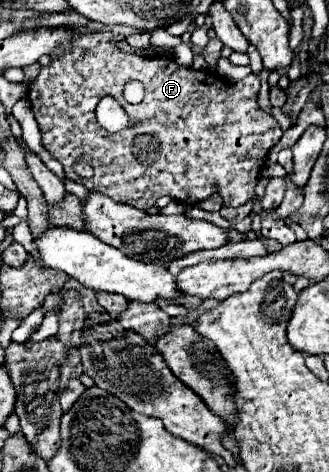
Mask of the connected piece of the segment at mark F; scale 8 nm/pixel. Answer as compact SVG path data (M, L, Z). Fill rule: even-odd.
M106 30L106 32L84 34L84 36L80 36L80 40L76 40L76 44L72 44L72 48L68 48L68 52L52 52L52 56L50 56L52 62L50 62L48 66L44 66L44 68L40 70L40 74L36 76L36 80L28 86L28 100L30 100L30 104L32 104L34 118L36 118L38 126L40 126L40 132L42 132L42 146L64 166L64 172L66 172L68 180L74 180L74 182L78 182L78 184L84 184L90 192L106 194L106 196L110 196L112 200L122 202L122 204L130 204L130 206L134 206L134 208L138 208L138 210L148 210L148 208L152 208L154 202L156 202L160 196L170 196L172 200L178 200L178 202L188 204L188 206L194 206L196 202L202 202L202 200L206 200L206 198L212 196L212 194L220 194L222 200L224 200L224 206L232 206L232 208L238 208L238 206L250 202L250 200L254 198L254 186L256 186L256 182L258 182L258 176L260 176L260 170L262 170L262 166L264 166L264 160L266 160L270 148L282 138L282 128L280 128L280 124L274 120L274 116L270 116L270 114L266 114L264 110L260 110L260 106L258 106L258 102L256 102L258 90L260 90L260 80L258 80L258 76L256 76L256 74L250 74L250 76L246 76L244 80L232 84L232 82L224 80L220 74L216 74L214 70L194 70L194 68L178 66L170 56L160 56L160 58L154 56L154 58L148 58L148 56L138 56L138 54L124 54L124 52L122 52L112 40L108 40L108 38L110 38L110 32L108 32L108 30ZM130 80L140 80L140 82L144 84L146 96L144 96L142 104L136 104L136 106L134 106L134 104L128 104L128 102L124 100L122 88L124 88L124 84L130 82ZM104 96L112 96L112 98L130 114L130 118L138 120L138 126L126 128L126 130L122 130L122 132L118 132L118 134L108 134L104 128L96 126L94 110L96 110L96 104L100 102L100 98L104 98ZM76 160L88 162L88 164L94 168L96 176L92 176L90 180L82 180L78 174L74 174L72 166L74 166Z

